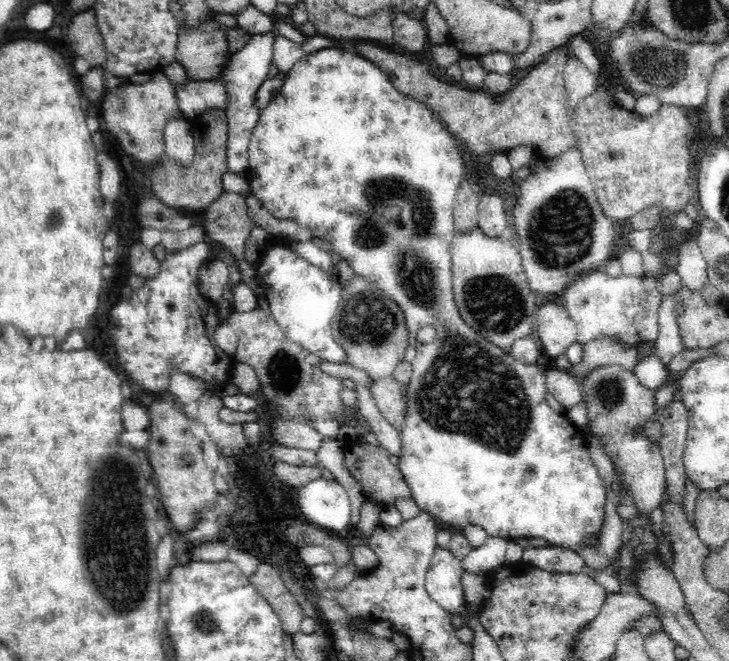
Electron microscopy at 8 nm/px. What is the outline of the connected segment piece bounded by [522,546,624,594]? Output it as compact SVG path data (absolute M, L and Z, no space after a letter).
M526 548L522 554L522 566L536 566L546 572L584 572L594 578L608 594L622 594L624 586L618 582L610 566L606 570L592 570L584 558L570 548Z

